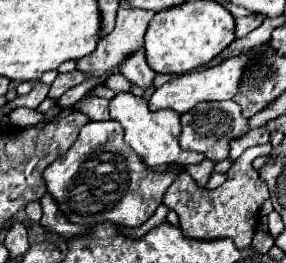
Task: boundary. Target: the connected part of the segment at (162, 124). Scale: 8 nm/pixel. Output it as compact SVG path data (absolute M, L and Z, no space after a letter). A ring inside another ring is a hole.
M117 93L113 99L109 99L109 113L111 119L119 121L125 129L125 141L143 157L147 159L149 167L159 167L159 165L169 165L169 163L179 163L179 165L189 165L189 163L201 163L205 157L195 151L183 151L179 147L179 115L173 109L159 109L151 111L147 107L147 99L141 95L133 93Z

